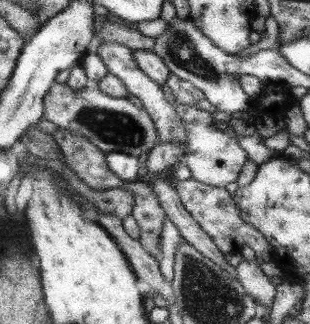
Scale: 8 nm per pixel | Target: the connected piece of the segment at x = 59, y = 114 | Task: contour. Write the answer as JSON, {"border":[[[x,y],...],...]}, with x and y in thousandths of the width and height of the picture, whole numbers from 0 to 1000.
{"border":[[[171,250],[139,293],[139,364],[194,398],[235,404],[281,426],[339,475],[387,472],[416,485],[448,485],[474,472],[506,441],[494,377],[458,330],[432,327],[406,299],[365,302],[316,272],[281,265],[229,275],[210,256]]]}

